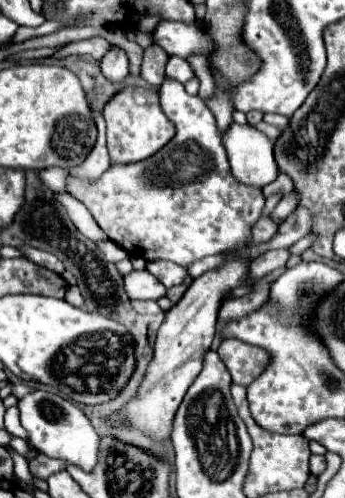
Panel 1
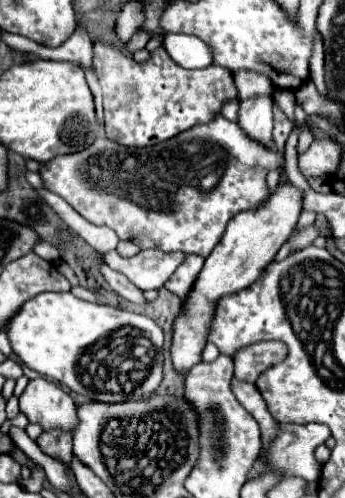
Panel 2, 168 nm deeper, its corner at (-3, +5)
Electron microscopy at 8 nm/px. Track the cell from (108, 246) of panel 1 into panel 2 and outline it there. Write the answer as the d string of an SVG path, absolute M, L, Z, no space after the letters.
M37 190L39 196L63 218L63 222L77 232L87 244L91 244L97 252L109 252L115 250L119 244L119 238L115 236L115 232L111 232L111 228L107 226L93 226L91 222L87 222L83 216L79 216L61 196L49 192L49 190Z

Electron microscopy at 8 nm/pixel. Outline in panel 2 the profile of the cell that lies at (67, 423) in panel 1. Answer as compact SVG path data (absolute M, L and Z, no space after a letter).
M35 378L27 384L19 398L21 412L31 424L39 424L43 430L75 432L79 424L77 404L73 398L53 382Z

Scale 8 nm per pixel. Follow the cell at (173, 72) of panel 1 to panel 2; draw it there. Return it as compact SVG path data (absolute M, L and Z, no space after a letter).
M167 34L163 46L167 54L173 58L173 62L179 64L181 68L195 70L195 68L207 68L211 64L211 52L207 52L207 44L195 40L195 36Z

